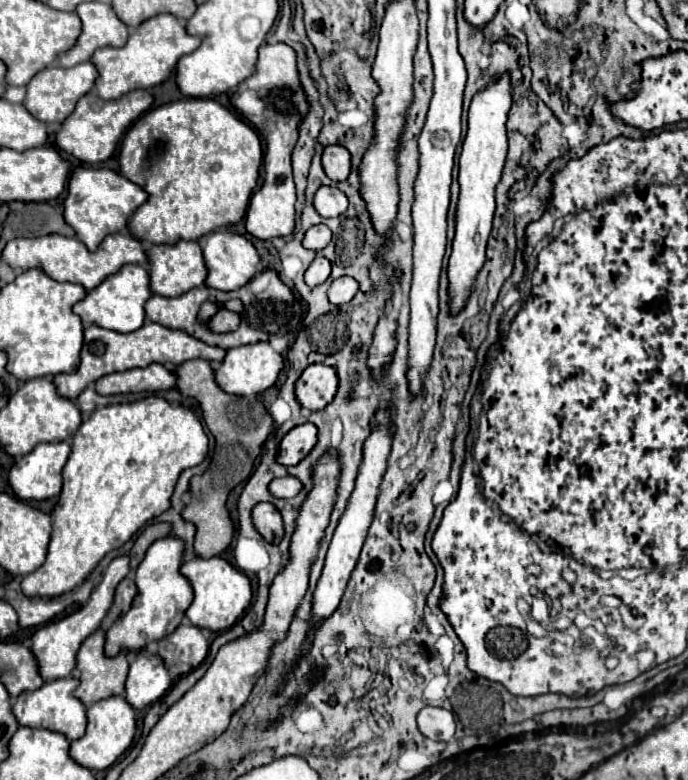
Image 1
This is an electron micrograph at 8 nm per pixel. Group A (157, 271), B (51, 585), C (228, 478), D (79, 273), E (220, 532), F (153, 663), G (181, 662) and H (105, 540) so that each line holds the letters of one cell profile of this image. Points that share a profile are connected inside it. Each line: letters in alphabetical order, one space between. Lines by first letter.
A
B H
C E
D
F
G

